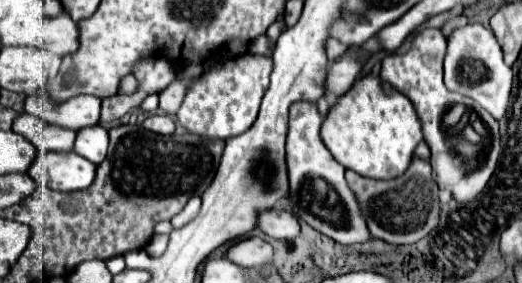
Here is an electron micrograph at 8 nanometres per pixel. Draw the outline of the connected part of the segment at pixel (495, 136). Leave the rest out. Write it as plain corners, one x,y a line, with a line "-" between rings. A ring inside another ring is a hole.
425,29
413,39
413,45
405,55
389,55
383,59
381,79
409,97
415,105
419,119
423,121
425,143
431,149
431,165
433,173
437,175
437,185
449,189
459,203
469,203
485,189
501,155
499,123
473,99
461,93
453,93
443,85
445,49
447,39
441,29
-
457,103
465,105
465,115
459,123
447,127
447,111
451,111
451,107

